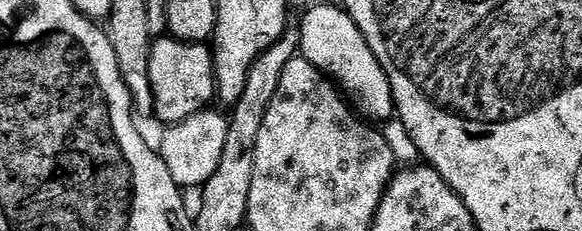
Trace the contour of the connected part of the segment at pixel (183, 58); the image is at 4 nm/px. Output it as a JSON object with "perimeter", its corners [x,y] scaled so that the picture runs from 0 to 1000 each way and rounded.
{"perimeter":[[[289,147],[265,169],[261,199],[253,377],[263,394],[263,485],[278,519],[278,541],[306,537],[328,511],[328,494],[354,481],[364,455],[359,446],[368,446],[373,377],[373,338],[366,320],[364,221],[352,190],[323,190],[313,173],[299,173]]]}

